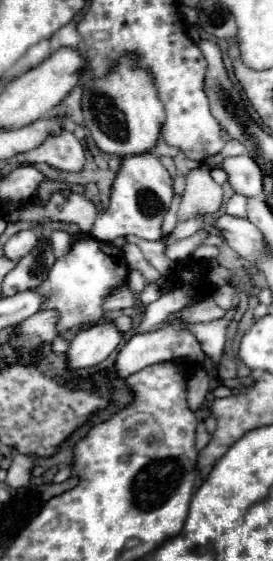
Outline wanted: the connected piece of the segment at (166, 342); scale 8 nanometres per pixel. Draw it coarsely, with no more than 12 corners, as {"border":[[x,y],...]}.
{"border":[[185,320],[135,334],[119,350],[117,376],[189,356],[205,362]]}

